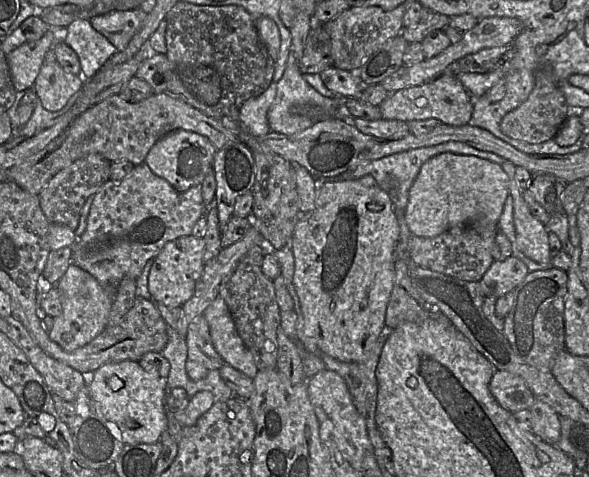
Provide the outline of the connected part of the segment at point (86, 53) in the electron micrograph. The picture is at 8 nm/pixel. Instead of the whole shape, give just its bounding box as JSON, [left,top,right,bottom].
[50,18,118,79]

